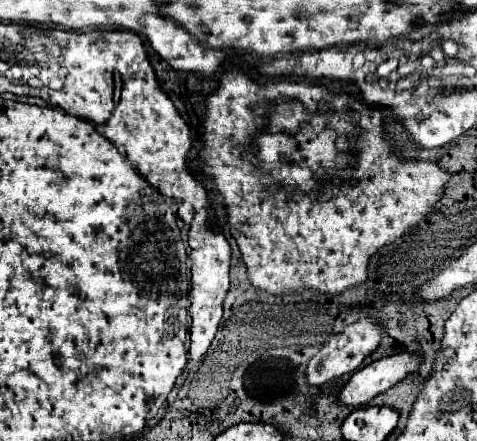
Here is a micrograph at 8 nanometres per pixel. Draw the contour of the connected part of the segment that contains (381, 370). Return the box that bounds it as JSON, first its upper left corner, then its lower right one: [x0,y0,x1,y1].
[339,352,421,406]

